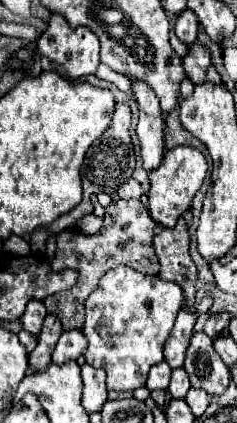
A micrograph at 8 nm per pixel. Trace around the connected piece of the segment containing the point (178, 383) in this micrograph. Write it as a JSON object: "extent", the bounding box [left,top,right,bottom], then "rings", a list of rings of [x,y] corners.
{"extent":[169,368,191,398],"rings":[[[175,368],[173,374],[171,374],[171,382],[169,382],[169,392],[171,392],[171,396],[175,396],[175,398],[185,398],[185,394],[187,394],[189,388],[191,388],[191,384],[189,384],[187,372],[185,372],[183,368]]]}

